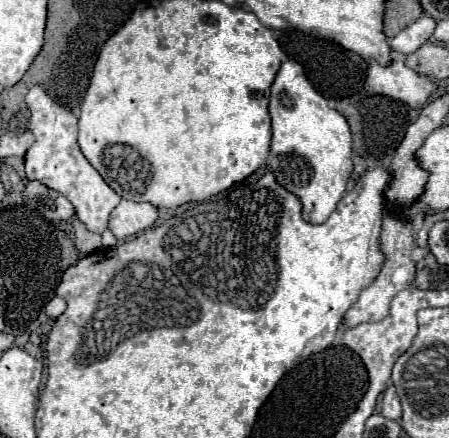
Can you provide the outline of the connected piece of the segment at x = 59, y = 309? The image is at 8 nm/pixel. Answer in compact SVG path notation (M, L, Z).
M53 298L53 300L49 300L47 306L45 306L45 314L47 314L49 318L59 318L59 316L65 312L65 308L67 308L67 304L65 304L63 298Z

